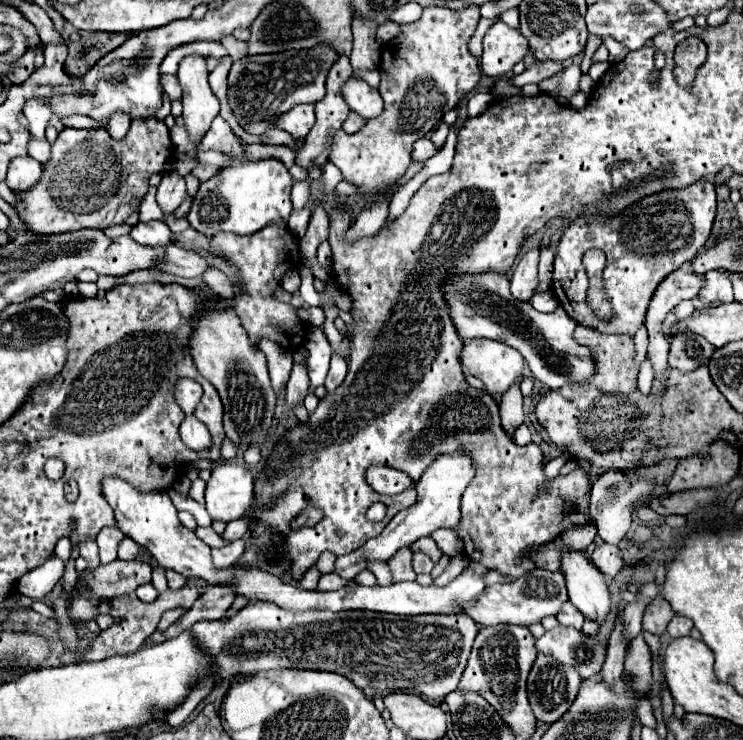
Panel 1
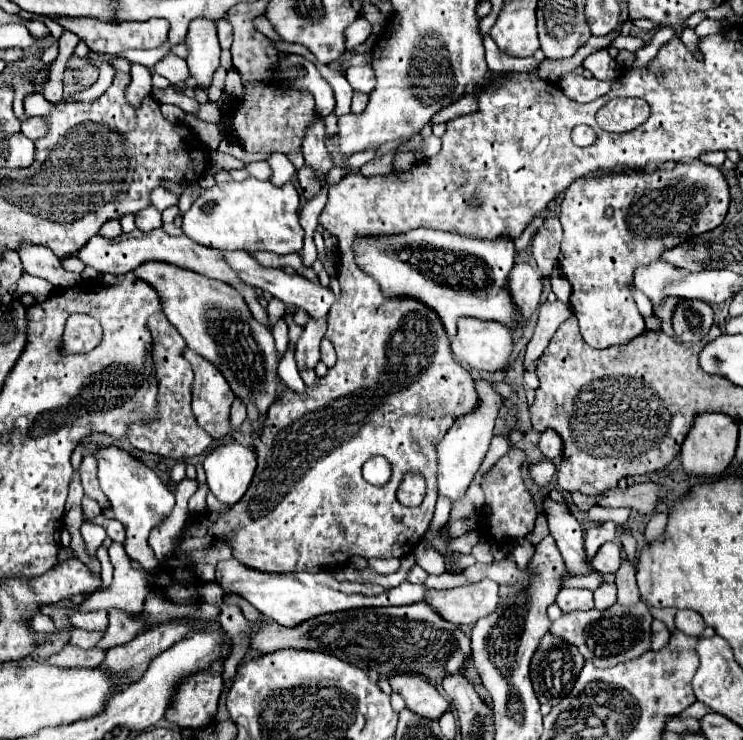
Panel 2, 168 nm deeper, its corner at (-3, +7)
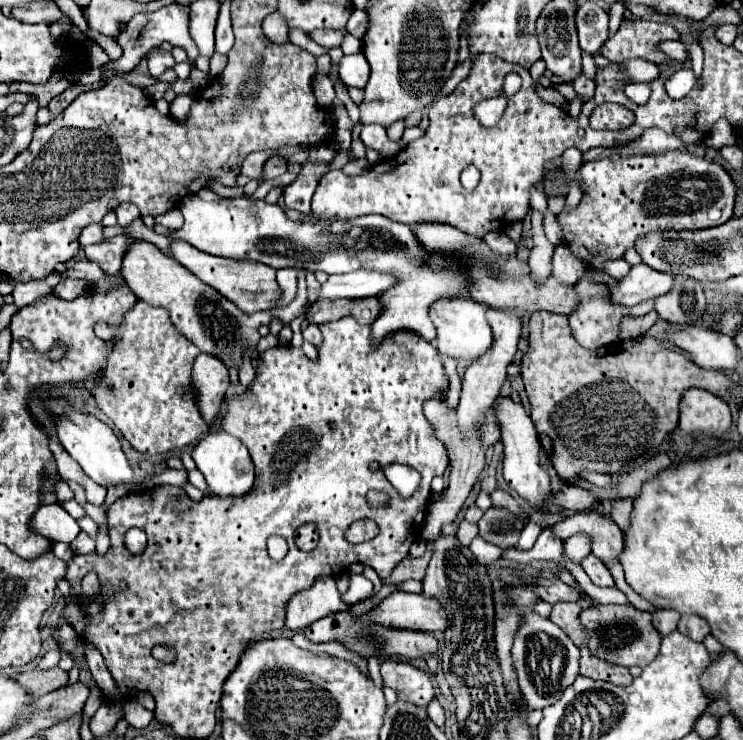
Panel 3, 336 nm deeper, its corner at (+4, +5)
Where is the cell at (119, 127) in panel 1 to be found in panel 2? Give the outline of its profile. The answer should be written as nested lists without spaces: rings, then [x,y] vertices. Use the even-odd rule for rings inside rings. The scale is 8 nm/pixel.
[[[134,63],[132,69],[130,69],[130,75],[132,75],[132,81],[130,81],[128,89],[126,89],[126,101],[128,101],[132,107],[138,107],[140,101],[152,93],[150,71],[148,71],[144,65]]]

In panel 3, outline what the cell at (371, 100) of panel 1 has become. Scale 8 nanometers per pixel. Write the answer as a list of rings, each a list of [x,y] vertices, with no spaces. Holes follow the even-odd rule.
[[[363,53],[343,55],[339,63],[339,77],[347,87],[365,87],[369,79],[369,63]]]

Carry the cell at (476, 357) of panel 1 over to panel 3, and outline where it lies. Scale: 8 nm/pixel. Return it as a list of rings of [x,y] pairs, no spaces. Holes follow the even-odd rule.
[[[445,297],[437,299],[429,307],[429,317],[437,329],[437,351],[455,359],[481,357],[493,343],[491,327],[485,319],[485,307],[467,297]]]

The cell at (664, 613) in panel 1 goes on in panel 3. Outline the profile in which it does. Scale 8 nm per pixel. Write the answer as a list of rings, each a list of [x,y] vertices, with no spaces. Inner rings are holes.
[[[599,605],[587,607],[579,615],[581,623],[589,631],[589,649],[599,653],[601,659],[611,659],[611,663],[625,663],[625,667],[645,667],[659,651],[661,635],[651,623],[647,611],[639,611],[633,605]]]

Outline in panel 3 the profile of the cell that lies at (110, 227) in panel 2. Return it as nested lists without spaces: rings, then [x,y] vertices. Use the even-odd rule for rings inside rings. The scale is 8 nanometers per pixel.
[[[99,223],[99,225],[89,225],[89,227],[85,227],[85,231],[81,231],[81,235],[79,235],[79,245],[81,247],[87,247],[87,245],[91,245],[91,243],[97,243],[97,241],[101,241],[103,239],[103,225]]]

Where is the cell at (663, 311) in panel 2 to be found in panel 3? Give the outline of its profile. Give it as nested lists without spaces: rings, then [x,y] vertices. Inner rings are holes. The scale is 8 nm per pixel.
[[[655,311],[643,315],[643,317],[625,315],[625,317],[621,319],[621,333],[619,333],[619,337],[621,337],[623,341],[625,341],[625,339],[637,339],[637,337],[641,337],[645,331],[649,331],[649,329],[655,325],[657,319],[659,319],[659,315],[657,315]]]

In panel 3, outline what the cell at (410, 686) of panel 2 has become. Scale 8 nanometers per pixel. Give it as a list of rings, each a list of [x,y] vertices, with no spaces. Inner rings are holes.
[[[383,661],[381,677],[383,683],[395,689],[397,697],[405,699],[407,703],[427,707],[429,701],[435,697],[435,685],[431,677],[405,661]]]

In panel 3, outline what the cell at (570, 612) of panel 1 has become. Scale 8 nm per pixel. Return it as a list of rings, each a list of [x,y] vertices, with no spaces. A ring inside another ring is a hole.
[[[540,578],[537,579],[536,582],[539,582],[539,585],[534,588],[535,593],[543,599],[543,601],[547,601],[547,603],[559,603],[559,601],[579,601],[581,597],[579,597],[579,593],[573,589],[573,587],[569,587],[569,585],[565,585],[561,579],[555,578]]]

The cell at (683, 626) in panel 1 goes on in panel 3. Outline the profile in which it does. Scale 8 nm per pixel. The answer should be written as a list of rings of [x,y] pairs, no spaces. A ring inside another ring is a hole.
[[[683,615],[681,619],[679,619],[679,627],[677,627],[683,635],[687,635],[687,637],[691,637],[693,641],[703,641],[709,633],[711,633],[711,629],[709,629],[709,623],[703,619],[703,617],[699,617],[699,615]]]

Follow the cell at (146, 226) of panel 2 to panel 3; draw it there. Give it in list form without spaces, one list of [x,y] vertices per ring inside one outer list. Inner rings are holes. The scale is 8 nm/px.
[[[121,203],[121,205],[115,209],[115,213],[117,213],[117,219],[119,219],[119,225],[121,225],[121,227],[129,227],[131,221],[139,217],[139,209],[137,209],[133,203]]]

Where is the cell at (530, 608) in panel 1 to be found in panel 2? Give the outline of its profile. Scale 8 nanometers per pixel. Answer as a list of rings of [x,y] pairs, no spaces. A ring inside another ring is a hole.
[[[482,579],[472,585],[454,587],[446,591],[434,591],[428,603],[440,611],[440,615],[456,625],[470,627],[482,617],[496,611],[500,603],[500,587],[492,579]]]

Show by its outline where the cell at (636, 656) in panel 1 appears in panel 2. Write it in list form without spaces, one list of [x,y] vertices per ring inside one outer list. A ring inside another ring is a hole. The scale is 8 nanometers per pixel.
[[[662,621],[652,623],[652,641],[650,641],[650,651],[658,651],[666,647],[670,641],[670,633]]]

